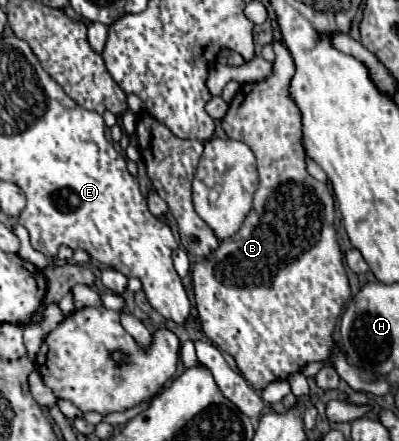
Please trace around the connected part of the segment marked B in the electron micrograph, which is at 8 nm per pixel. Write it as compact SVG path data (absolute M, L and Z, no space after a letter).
M274 41L274 51L276 51L276 61L274 61L274 75L264 79L264 81L258 81L258 83L248 83L248 85L242 85L236 93L236 97L232 99L230 103L230 109L226 113L226 117L222 119L222 129L226 131L226 135L234 141L242 141L246 143L252 153L256 155L256 161L258 161L258 177L260 177L260 185L254 193L254 207L252 211L248 213L244 225L240 227L240 231L226 239L226 241L220 241L218 249L214 253L210 253L206 259L198 261L192 269L192 281L194 281L194 299L196 299L196 309L198 309L198 321L200 321L200 327L202 327L202 333L216 345L220 347L222 351L228 351L242 377L254 387L254 389L264 389L266 385L274 383L274 381L284 381L288 379L288 375L292 373L298 373L304 369L306 363L310 361L324 361L328 359L330 355L330 349L332 349L332 335L334 335L334 325L336 325L336 319L338 315L342 313L344 309L344 303L350 299L350 285L348 285L348 277L346 277L346 269L344 269L344 257L342 257L342 251L338 247L338 241L336 241L336 229L334 229L334 197L328 189L326 183L320 183L316 181L314 177L308 175L306 171L306 163L304 163L304 147L302 147L302 117L300 117L300 109L298 105L292 101L292 97L288 97L288 85L292 81L292 73L294 73L294 61L288 53L288 49L280 43L280 41Z

